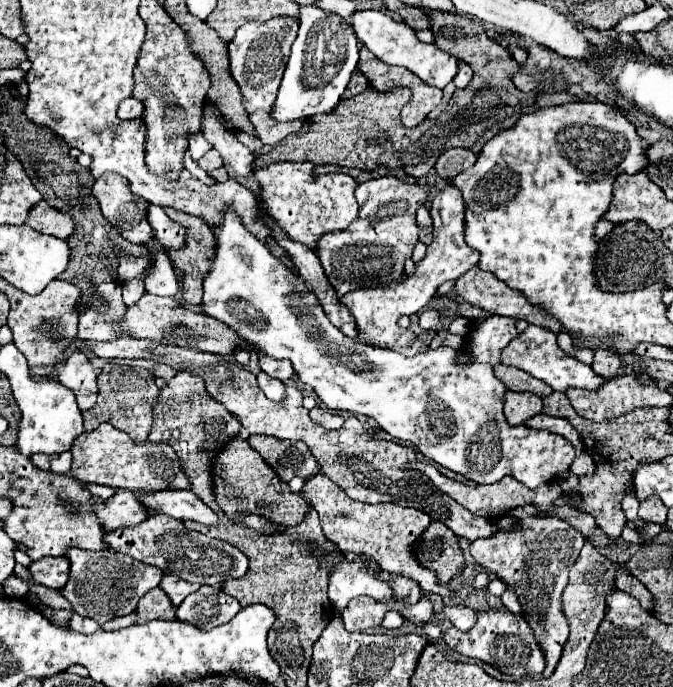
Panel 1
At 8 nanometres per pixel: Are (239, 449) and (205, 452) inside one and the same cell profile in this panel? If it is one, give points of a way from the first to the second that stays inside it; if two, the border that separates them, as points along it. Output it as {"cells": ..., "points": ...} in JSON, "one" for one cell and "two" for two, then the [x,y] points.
{"cells":"two","points":[[222,513],[215,499],[215,490],[213,489],[214,462],[217,459],[217,455],[235,437],[242,434]]}

